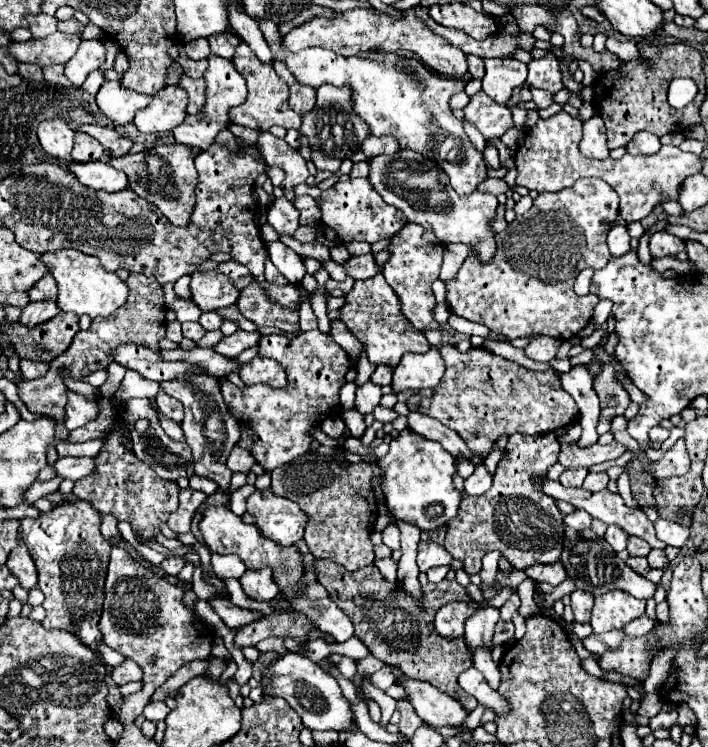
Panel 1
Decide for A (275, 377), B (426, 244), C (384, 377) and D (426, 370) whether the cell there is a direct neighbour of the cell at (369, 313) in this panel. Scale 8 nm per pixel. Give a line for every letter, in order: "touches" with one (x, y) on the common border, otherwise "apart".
A: apart
B: touches (399, 302)
C: touches (386, 364)
D: touches (411, 352)

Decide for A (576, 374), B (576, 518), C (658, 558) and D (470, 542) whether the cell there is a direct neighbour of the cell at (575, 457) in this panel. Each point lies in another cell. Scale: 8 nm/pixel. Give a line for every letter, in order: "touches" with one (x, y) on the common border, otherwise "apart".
A: touches (584, 447)
B: apart
C: apart
D: touches (558, 453)

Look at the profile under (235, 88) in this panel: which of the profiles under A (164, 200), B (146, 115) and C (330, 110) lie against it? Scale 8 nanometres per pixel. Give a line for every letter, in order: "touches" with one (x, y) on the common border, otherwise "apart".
A: touches (186, 145)
B: touches (180, 123)
C: apart

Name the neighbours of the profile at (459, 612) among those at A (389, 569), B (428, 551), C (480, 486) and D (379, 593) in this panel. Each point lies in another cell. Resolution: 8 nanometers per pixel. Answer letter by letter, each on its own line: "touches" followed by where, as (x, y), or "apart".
A: apart
B: apart
C: apart
D: touches (442, 607)

